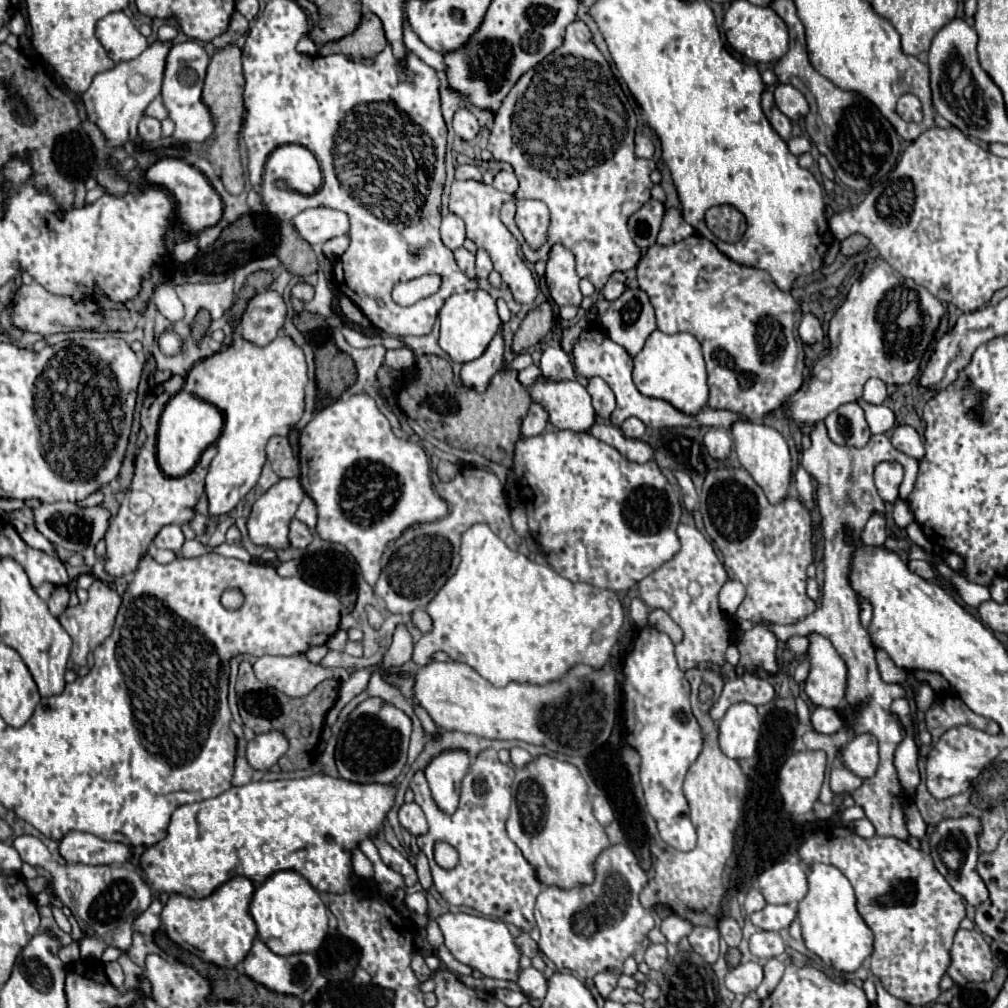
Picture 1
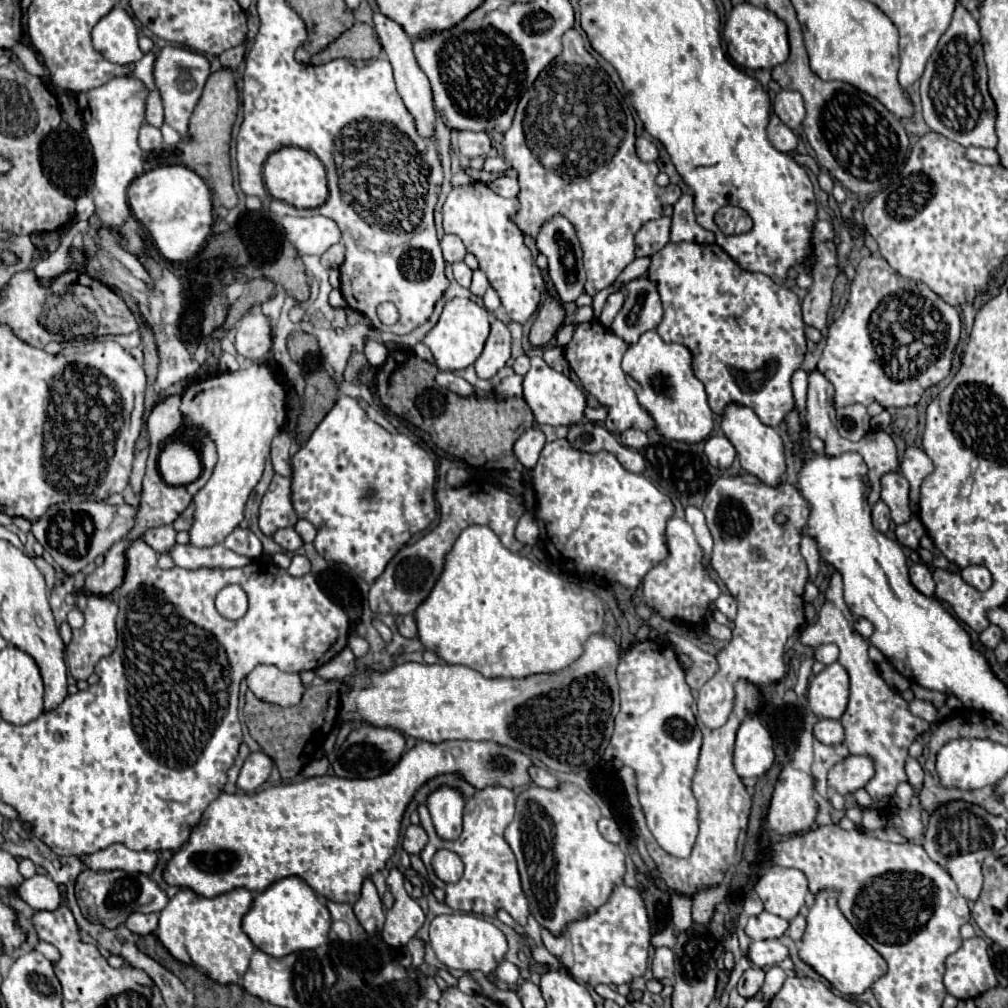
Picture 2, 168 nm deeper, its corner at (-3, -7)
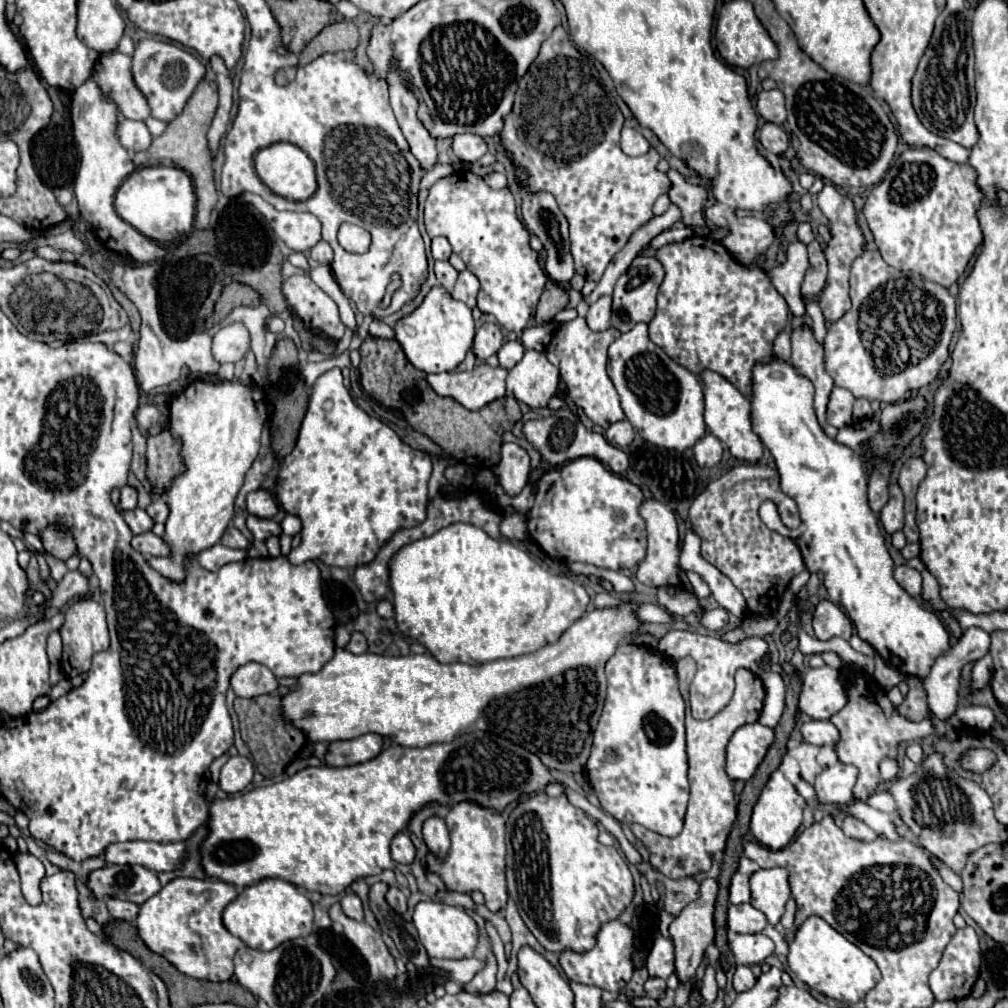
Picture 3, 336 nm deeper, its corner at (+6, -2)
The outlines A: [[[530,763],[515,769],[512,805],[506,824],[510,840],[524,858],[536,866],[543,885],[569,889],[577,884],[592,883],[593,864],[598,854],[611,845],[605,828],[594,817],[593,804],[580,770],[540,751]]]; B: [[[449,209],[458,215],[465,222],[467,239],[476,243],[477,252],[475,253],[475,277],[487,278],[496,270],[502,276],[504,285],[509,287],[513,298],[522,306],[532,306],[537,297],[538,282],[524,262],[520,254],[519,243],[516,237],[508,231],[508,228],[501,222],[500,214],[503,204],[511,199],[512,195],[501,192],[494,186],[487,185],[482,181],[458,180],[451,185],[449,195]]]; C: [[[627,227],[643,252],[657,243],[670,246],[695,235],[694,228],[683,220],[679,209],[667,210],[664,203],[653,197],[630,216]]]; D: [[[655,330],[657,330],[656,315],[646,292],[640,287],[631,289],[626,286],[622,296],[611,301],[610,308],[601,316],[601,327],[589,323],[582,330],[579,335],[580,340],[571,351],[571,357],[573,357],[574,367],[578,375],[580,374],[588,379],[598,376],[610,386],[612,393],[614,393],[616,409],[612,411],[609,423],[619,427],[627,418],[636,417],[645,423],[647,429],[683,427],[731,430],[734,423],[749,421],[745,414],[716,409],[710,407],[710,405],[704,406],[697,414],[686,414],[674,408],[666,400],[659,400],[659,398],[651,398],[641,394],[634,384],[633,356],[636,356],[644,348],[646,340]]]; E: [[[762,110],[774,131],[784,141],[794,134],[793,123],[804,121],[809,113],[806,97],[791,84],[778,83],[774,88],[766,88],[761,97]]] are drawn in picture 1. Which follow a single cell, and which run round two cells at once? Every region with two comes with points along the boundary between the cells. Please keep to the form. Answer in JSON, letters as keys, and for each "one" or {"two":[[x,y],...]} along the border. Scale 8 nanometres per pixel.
{"A":"one","B":{"two":[[477,248],[482,247],[487,252],[493,269]]},"C":{"two":[[666,209],[655,239],[657,242]]},"D":{"two":[[601,327],[611,341],[617,343],[632,357]]},"E":{"two":[[772,88],[775,105],[792,123]]}}

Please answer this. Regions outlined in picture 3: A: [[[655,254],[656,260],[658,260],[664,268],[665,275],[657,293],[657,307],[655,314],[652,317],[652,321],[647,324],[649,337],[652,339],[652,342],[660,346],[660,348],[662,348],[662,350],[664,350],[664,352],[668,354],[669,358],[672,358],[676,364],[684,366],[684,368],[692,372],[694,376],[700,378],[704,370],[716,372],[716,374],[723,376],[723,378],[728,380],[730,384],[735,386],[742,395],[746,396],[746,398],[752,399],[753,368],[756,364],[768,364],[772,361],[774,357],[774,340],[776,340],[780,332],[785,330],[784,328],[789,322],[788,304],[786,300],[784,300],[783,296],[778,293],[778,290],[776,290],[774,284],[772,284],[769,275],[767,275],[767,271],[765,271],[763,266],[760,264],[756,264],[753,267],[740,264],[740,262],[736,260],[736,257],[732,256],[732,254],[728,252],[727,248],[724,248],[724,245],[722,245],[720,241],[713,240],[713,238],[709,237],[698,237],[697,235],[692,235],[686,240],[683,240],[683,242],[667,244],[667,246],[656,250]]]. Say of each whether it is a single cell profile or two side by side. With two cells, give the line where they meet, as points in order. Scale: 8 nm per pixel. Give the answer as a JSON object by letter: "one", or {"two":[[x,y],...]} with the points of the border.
{"A":"one"}

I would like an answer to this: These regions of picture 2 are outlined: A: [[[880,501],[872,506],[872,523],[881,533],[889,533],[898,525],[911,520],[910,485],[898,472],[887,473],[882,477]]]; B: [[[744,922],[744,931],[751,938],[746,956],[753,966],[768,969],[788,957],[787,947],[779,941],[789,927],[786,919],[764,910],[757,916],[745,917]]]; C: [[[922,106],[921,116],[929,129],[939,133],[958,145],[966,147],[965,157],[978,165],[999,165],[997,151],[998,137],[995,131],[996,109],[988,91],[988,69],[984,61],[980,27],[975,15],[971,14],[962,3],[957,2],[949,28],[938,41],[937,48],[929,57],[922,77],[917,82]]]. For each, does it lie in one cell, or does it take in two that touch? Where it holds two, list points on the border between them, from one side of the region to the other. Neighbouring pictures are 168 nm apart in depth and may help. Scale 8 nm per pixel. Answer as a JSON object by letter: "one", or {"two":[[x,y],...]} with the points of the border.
{"A":{"two":[[880,500],[888,507],[893,524]]},"B":{"two":[[778,938],[764,939],[751,940]]},"C":{"two":[[966,147],[973,145],[993,148]]}}

